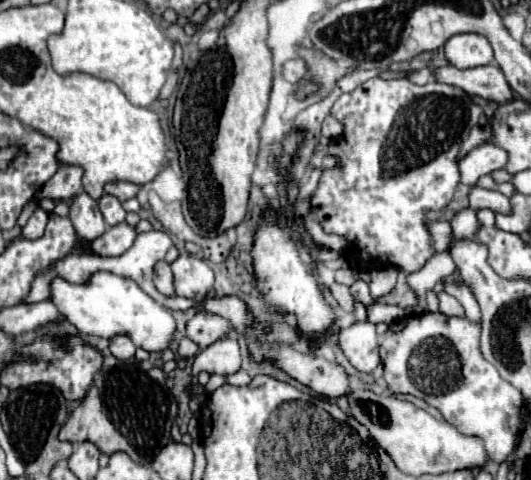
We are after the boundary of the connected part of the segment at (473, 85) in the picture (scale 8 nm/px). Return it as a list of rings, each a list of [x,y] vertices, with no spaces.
[[[446,64],[446,66],[434,68],[432,76],[436,78],[436,82],[458,86],[470,96],[480,96],[486,100],[494,100],[498,104],[508,102],[512,98],[512,90],[496,64],[466,68],[466,70]]]

